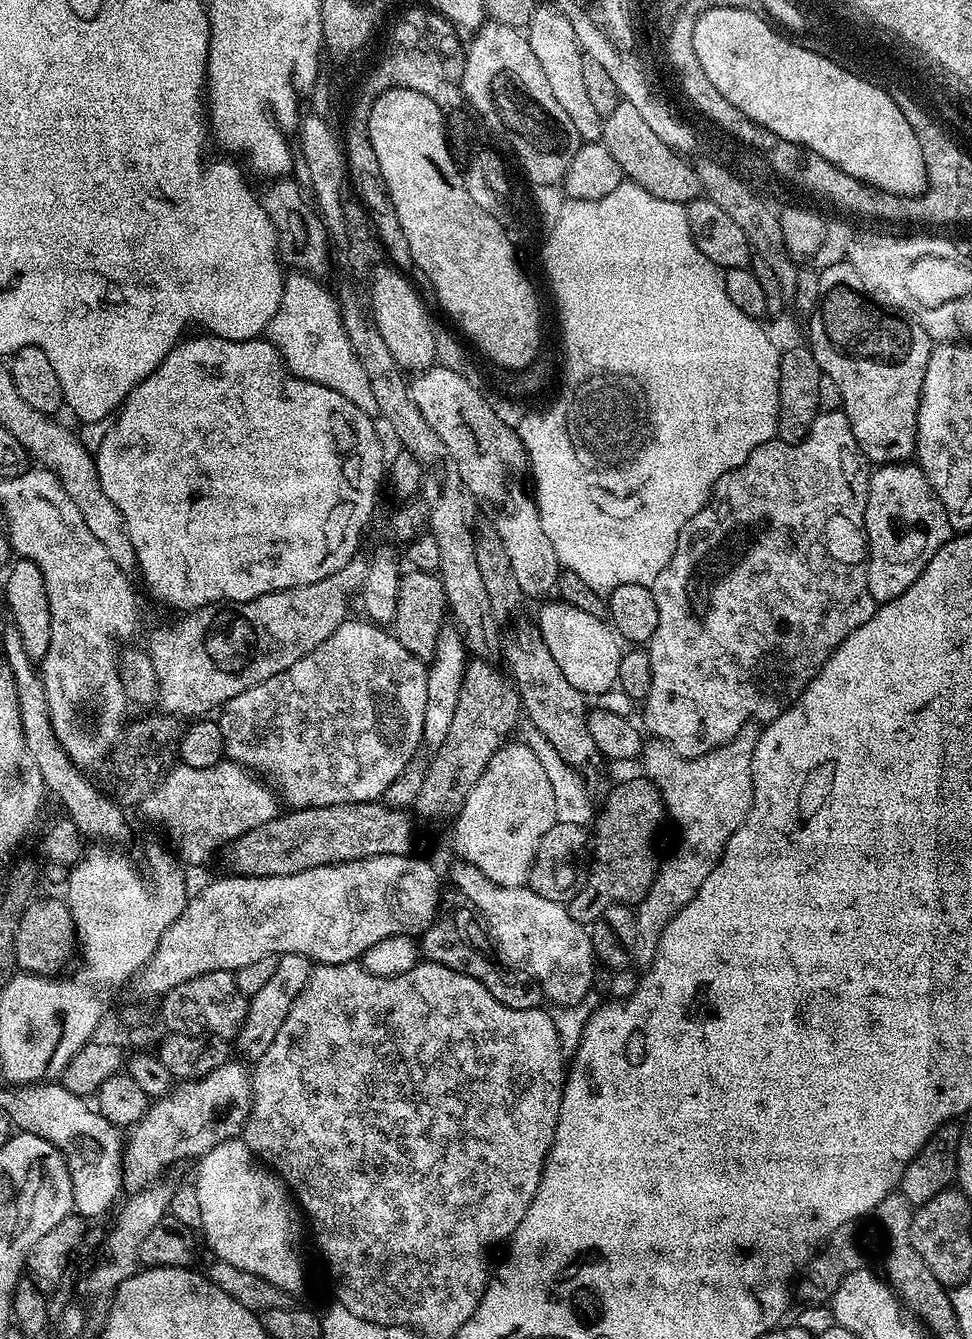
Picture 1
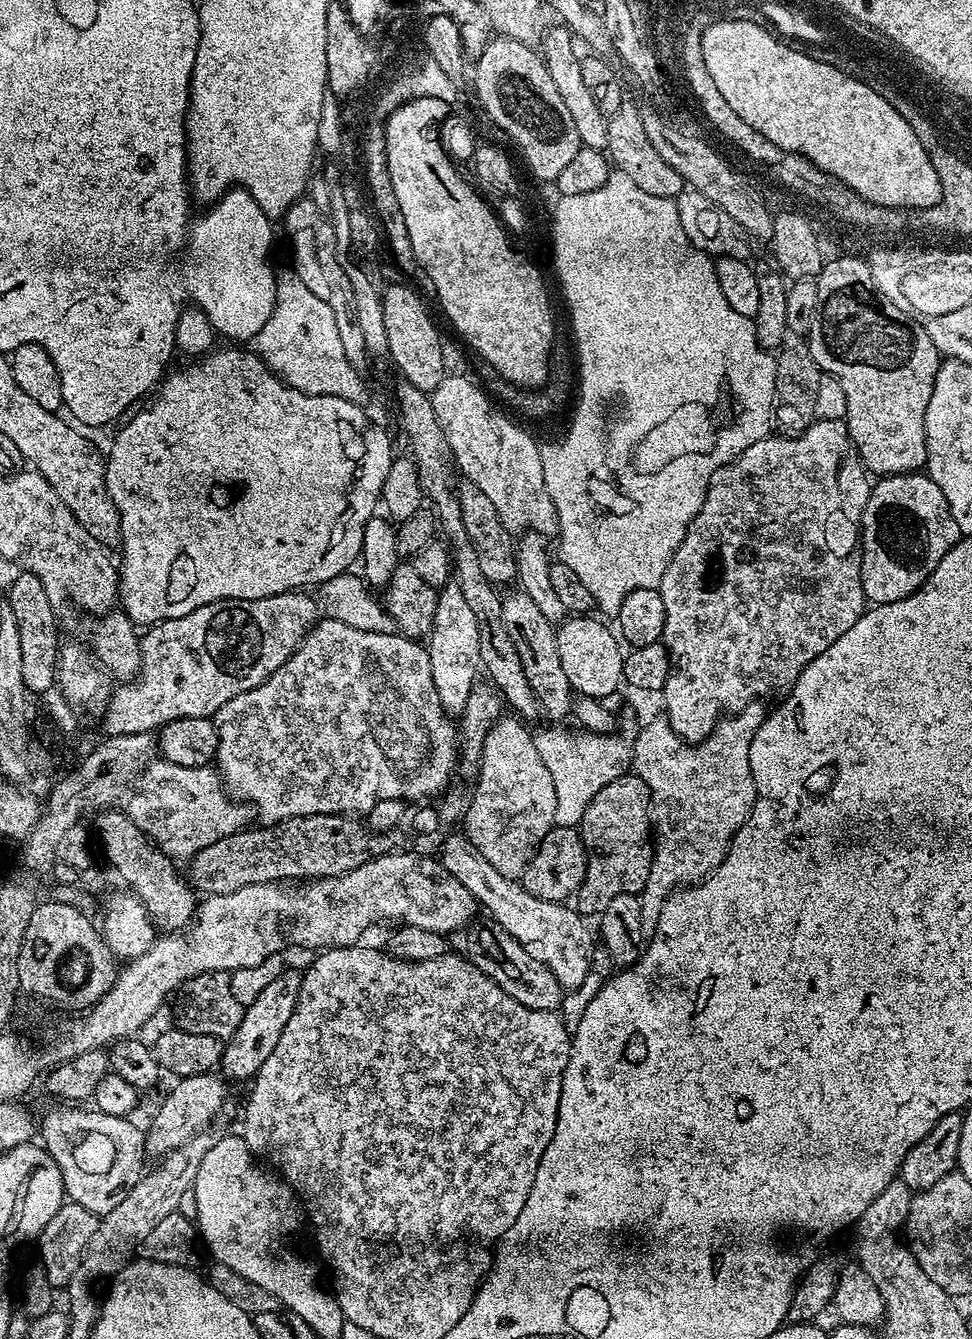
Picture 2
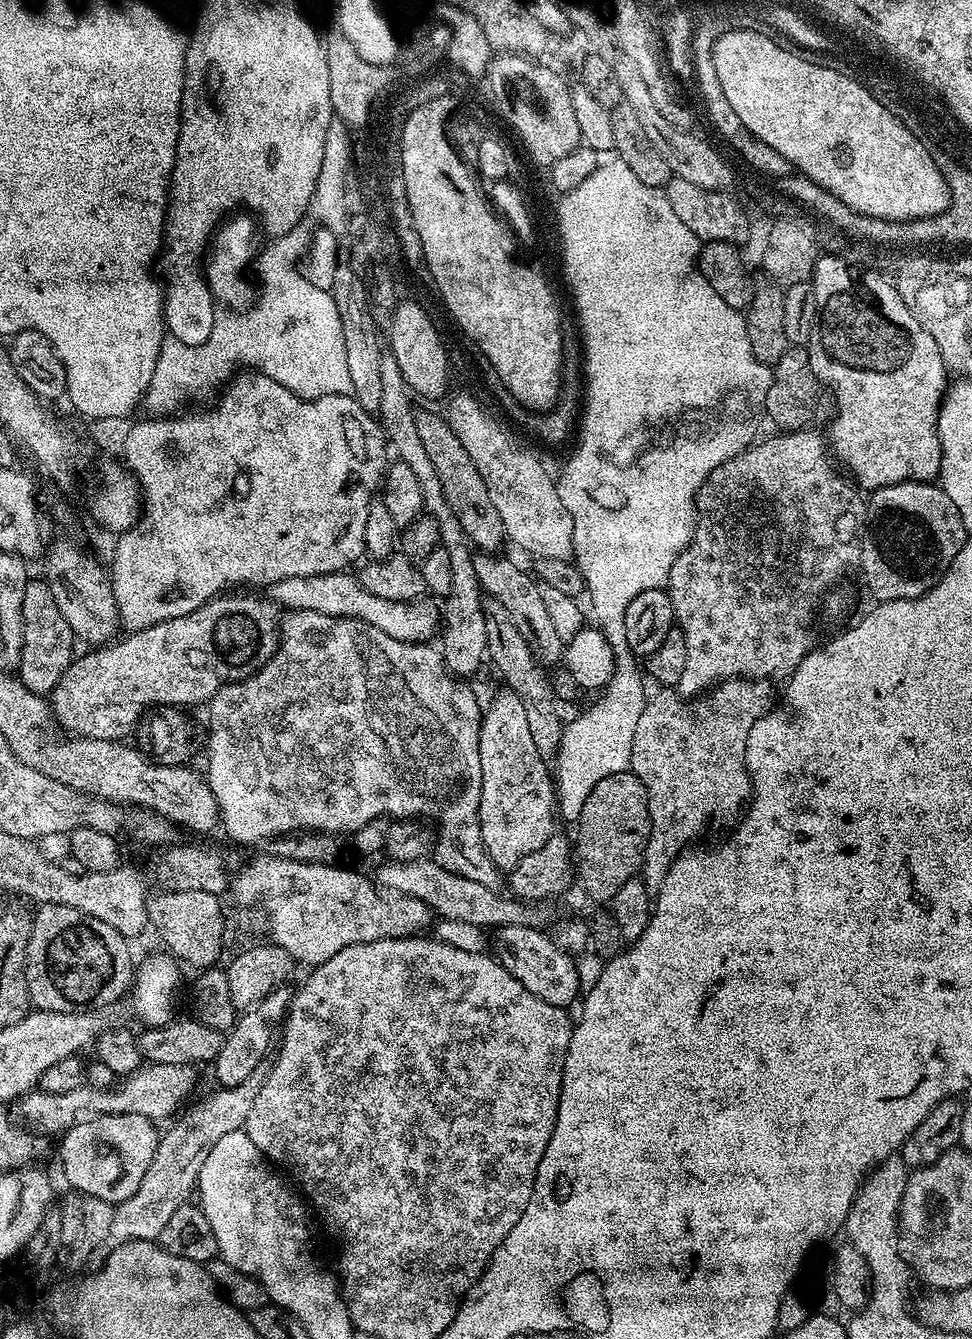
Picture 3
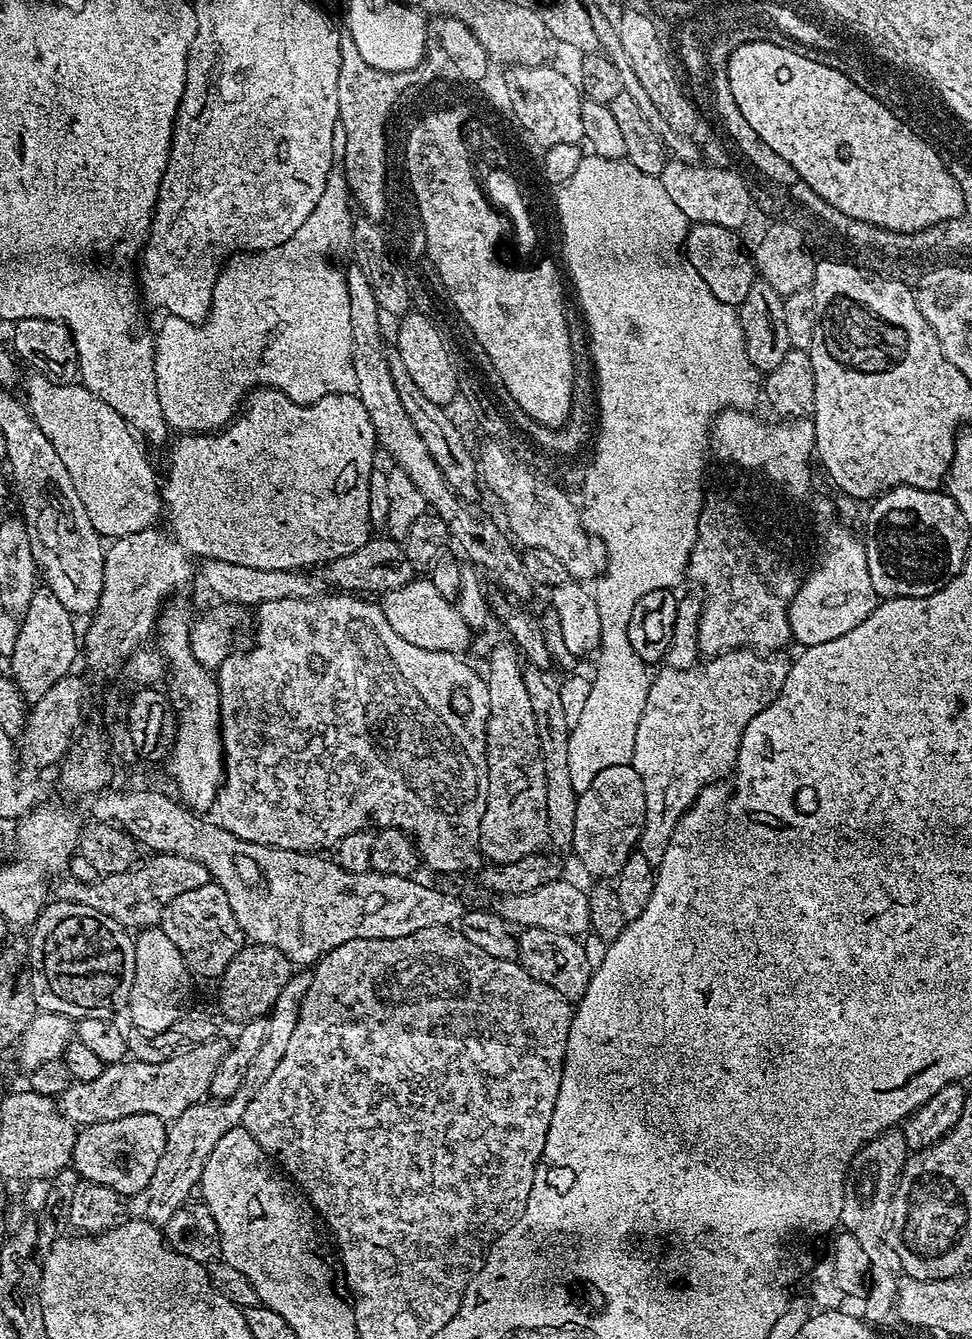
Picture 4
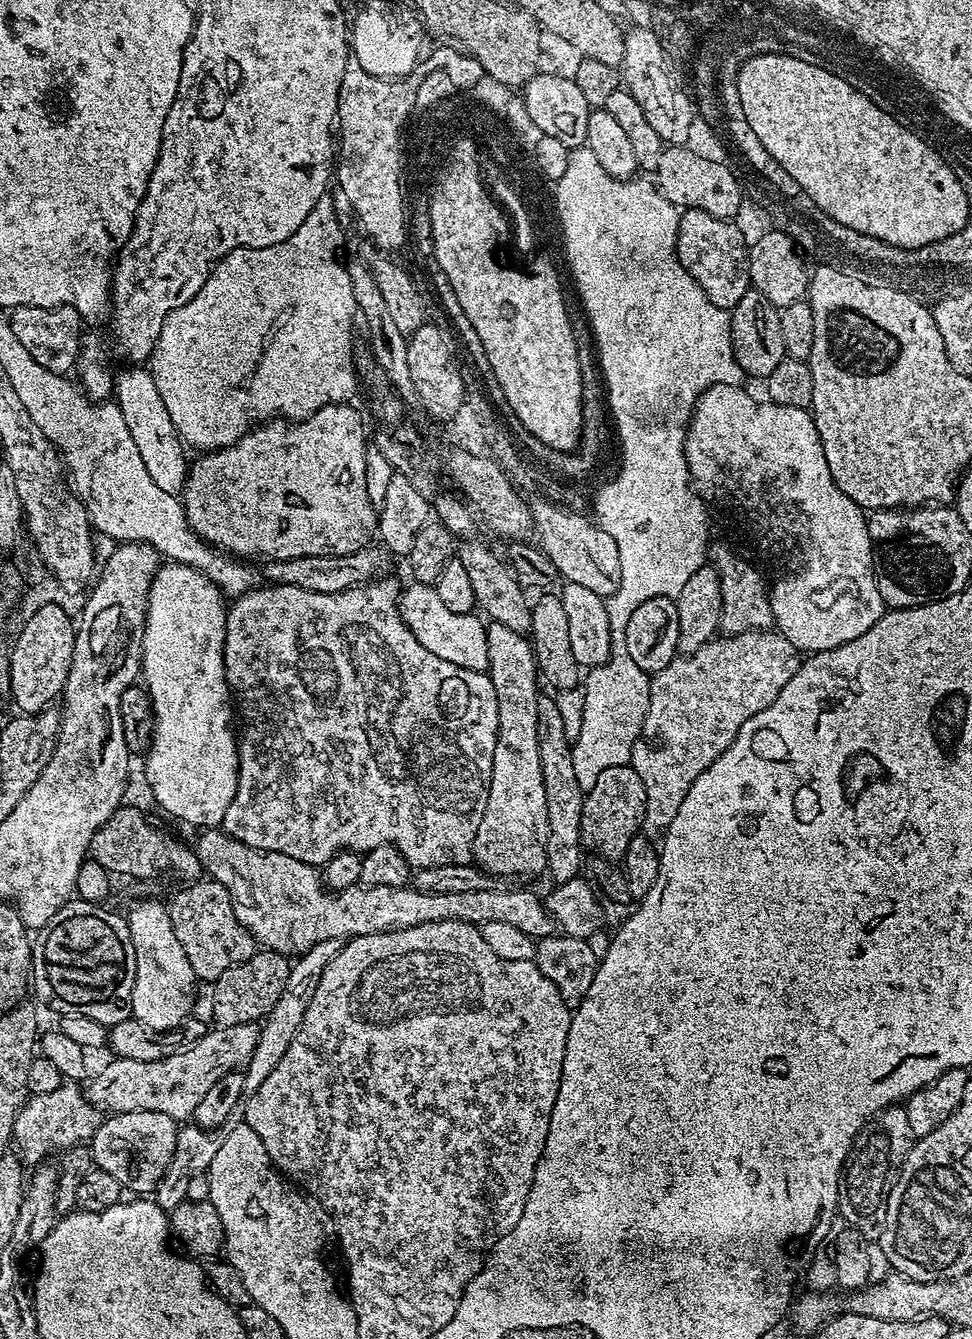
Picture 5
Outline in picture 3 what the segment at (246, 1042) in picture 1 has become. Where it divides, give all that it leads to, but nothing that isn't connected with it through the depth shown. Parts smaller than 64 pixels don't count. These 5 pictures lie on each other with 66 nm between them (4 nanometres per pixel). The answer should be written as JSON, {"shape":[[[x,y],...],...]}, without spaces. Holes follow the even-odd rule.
{"shape":[[[288,986],[275,988],[270,994],[266,994],[266,998],[262,998],[262,1002],[258,1002],[258,1006],[247,1009],[236,1020],[233,1027],[225,1035],[222,1050],[214,1062],[217,1085],[220,1088],[242,1086],[242,1082],[246,1082],[246,1078],[250,1078],[250,1074],[254,1074],[254,1069],[269,1059],[274,1048],[272,1035],[275,1032],[277,1035],[278,1029],[284,1024],[288,1010],[292,1006],[293,995],[294,992],[291,987],[289,989]]]}

